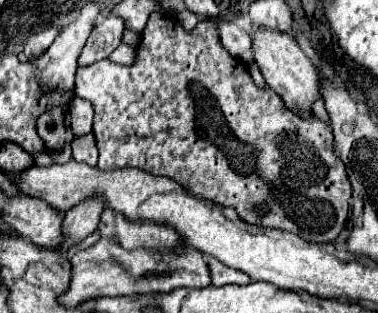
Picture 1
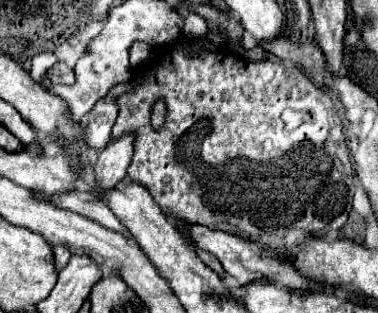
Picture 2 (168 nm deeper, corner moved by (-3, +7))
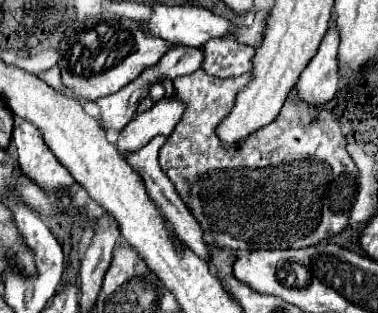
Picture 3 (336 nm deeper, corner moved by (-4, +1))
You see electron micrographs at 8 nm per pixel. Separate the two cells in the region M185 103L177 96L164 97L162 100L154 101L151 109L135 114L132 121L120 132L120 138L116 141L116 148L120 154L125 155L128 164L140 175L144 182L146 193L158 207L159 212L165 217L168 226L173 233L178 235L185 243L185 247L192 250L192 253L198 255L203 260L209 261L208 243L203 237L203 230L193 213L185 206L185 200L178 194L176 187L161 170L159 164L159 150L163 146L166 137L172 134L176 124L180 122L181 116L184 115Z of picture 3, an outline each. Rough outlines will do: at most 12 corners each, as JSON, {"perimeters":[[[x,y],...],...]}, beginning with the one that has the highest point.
{"perimeters":[[[175,95],[135,114],[115,145],[125,155],[170,136],[185,103]],[[155,136],[125,160],[173,233],[203,260],[208,243],[185,200],[161,170]]]}

